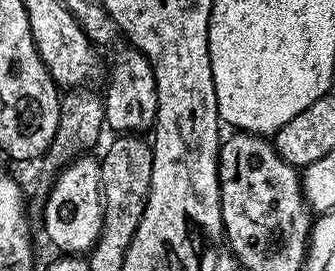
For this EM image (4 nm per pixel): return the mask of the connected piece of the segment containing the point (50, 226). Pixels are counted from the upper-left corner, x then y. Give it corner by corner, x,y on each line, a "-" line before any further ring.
80,155
68,162
61,173
57,173
44,201
42,216
44,216
44,233
57,245
64,255
87,255
96,246
100,232
104,226
104,199
100,196
100,163
94,156

